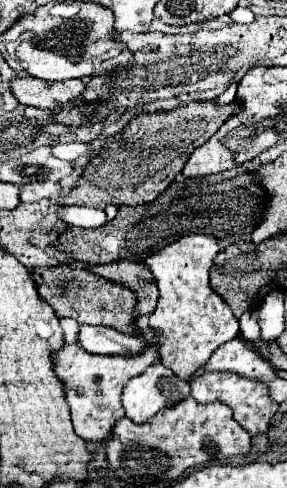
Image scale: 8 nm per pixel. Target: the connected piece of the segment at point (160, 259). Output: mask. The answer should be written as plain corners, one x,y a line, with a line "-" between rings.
193,233
147,257
147,265
151,267
161,293
157,309
149,315
149,325
161,333
161,363
183,381
189,381
205,367
217,347
239,335
239,321
209,287
209,269
217,253
219,245
215,237

